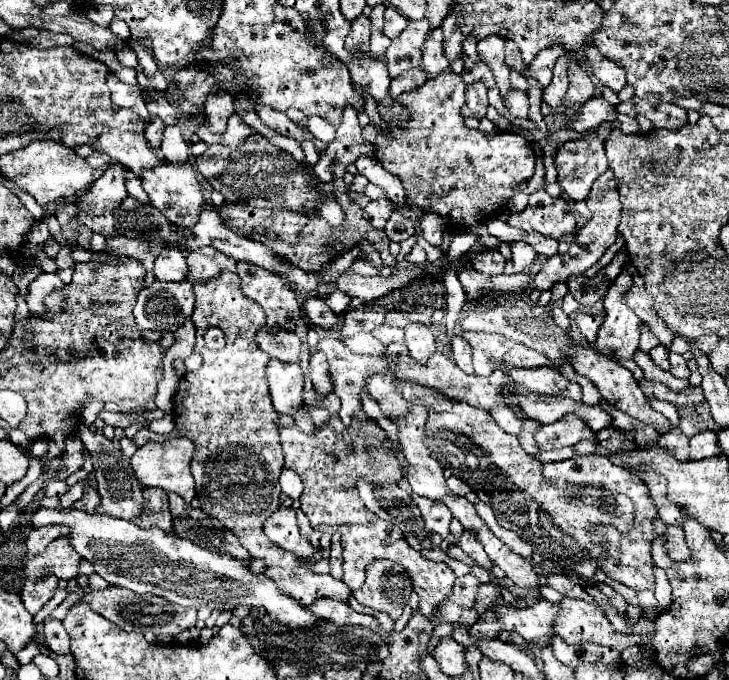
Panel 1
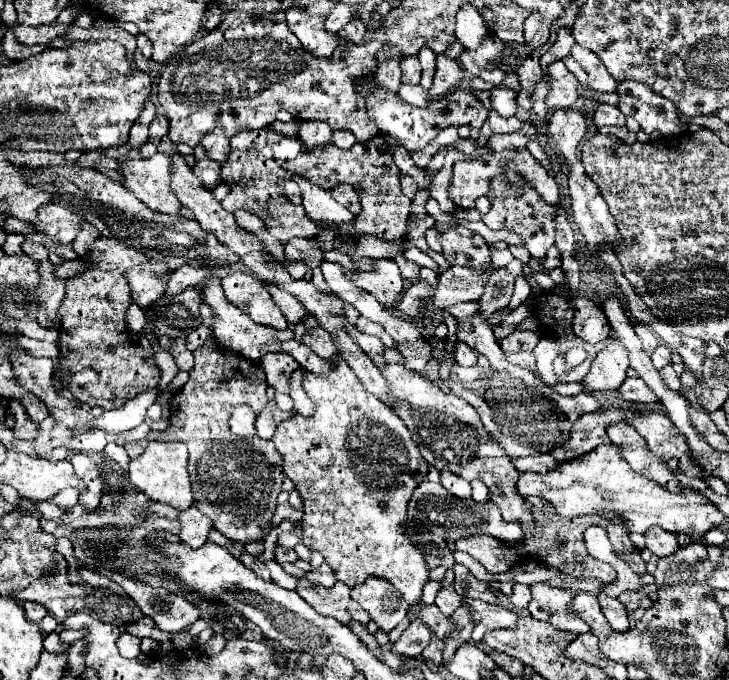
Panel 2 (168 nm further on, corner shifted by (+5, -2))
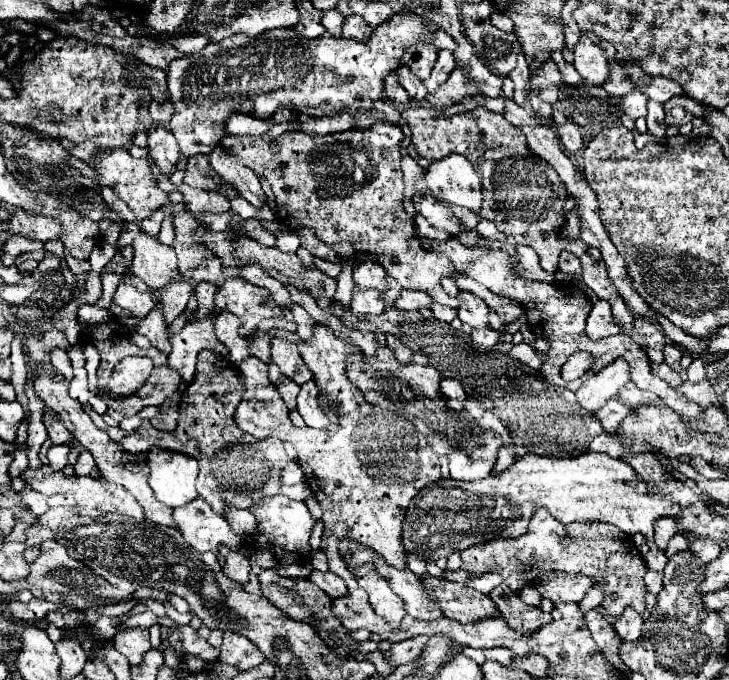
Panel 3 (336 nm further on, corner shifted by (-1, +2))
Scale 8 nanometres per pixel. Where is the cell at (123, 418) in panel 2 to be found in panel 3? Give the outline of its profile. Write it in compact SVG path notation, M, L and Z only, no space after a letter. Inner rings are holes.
M70 442L62 444L62 446L52 446L50 454L48 454L48 466L54 470L62 470L68 464L68 450L70 450Z

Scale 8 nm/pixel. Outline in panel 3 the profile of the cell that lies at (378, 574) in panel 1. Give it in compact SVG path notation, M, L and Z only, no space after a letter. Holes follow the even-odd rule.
M370 574L370 576L358 578L358 584L368 592L370 606L374 608L374 612L382 616L392 628L398 628L406 610L404 610L402 598L392 592L388 582L378 574Z

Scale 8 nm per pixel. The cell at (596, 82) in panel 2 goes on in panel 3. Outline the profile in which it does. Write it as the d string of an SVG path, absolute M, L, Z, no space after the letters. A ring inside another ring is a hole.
M582 36L574 46L574 68L578 70L580 78L588 86L602 86L608 78L608 60L604 50L596 46L590 38Z

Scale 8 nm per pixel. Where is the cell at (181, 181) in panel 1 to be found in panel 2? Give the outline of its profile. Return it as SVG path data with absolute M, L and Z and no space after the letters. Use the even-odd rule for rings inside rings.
M156 152L152 158L124 160L120 170L126 176L126 188L136 194L148 208L154 208L162 214L180 216L180 200L170 190L172 158L170 154Z

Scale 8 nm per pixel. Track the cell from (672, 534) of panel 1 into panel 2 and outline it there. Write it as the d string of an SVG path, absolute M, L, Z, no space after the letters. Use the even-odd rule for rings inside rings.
M650 528L646 532L646 546L658 558L670 556L680 548L676 536L672 532L664 532L664 528Z

